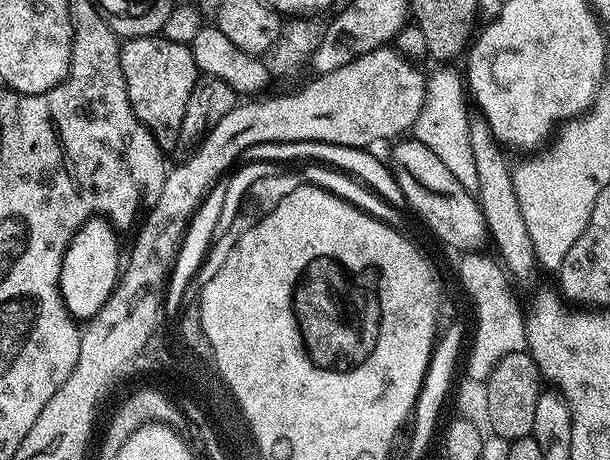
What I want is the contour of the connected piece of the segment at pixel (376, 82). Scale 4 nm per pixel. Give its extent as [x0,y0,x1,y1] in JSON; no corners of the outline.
[95,47,427,319]

